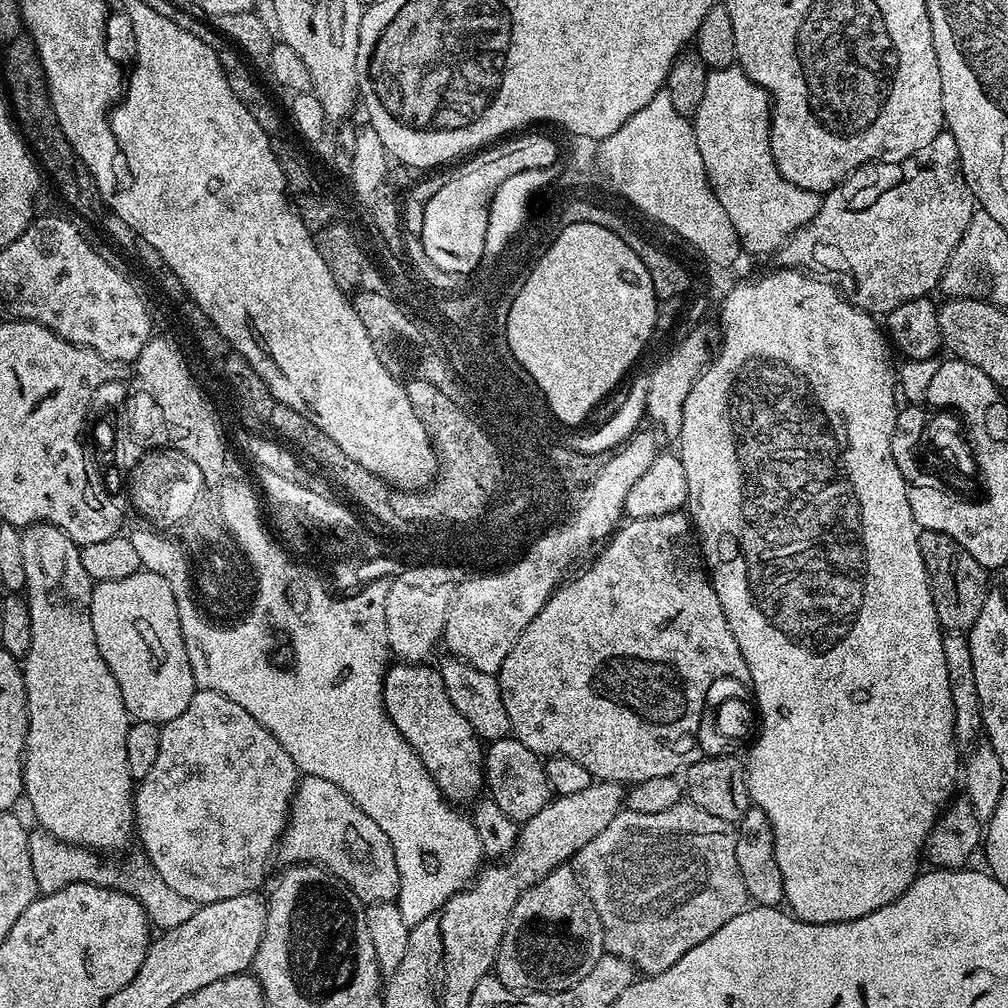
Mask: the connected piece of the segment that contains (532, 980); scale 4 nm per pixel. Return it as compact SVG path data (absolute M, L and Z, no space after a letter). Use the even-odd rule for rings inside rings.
M561 866L518 898L503 932L494 972L504 985L516 992L566 990L574 986L574 982L582 982L582 978L594 970L598 958L605 954L602 918L598 918L598 910L594 910L594 902L586 894L575 867Z

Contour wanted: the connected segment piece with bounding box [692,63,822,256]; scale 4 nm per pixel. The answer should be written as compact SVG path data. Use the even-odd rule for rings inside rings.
M735 63L728 68L714 68L706 78L706 91L702 93L702 103L692 120L692 129L698 142L698 154L702 154L702 166L708 176L708 185L714 190L722 210L730 214L734 230L740 239L740 247L745 253L760 256L763 252L775 253L800 228L805 228L818 214L821 193L811 192L802 186L794 186L776 169L772 151L768 145L768 126L772 118L772 101L768 91L758 86Z

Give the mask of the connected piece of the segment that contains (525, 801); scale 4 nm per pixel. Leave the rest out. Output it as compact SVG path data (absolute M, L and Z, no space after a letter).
M511 735L493 740L487 745L484 754L484 782L487 795L498 802L498 810L517 822L534 818L534 814L546 807L554 796L546 778L544 760Z

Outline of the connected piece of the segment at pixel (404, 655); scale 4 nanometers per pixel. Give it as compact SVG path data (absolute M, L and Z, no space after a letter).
M405 567L404 572L398 574L388 585L386 594L386 638L388 639L389 653L397 661L406 664L422 664L429 658L428 655L435 650L436 644L441 643L444 631L440 624L444 623L444 608L448 602L449 592L452 592L454 583L454 572L445 571L443 568L420 569L411 571Z

